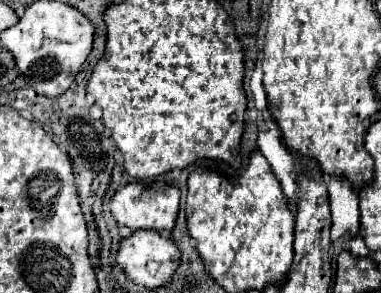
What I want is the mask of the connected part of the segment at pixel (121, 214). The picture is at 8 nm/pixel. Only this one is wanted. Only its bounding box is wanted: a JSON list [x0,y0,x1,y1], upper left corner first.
[110,181,180,231]

